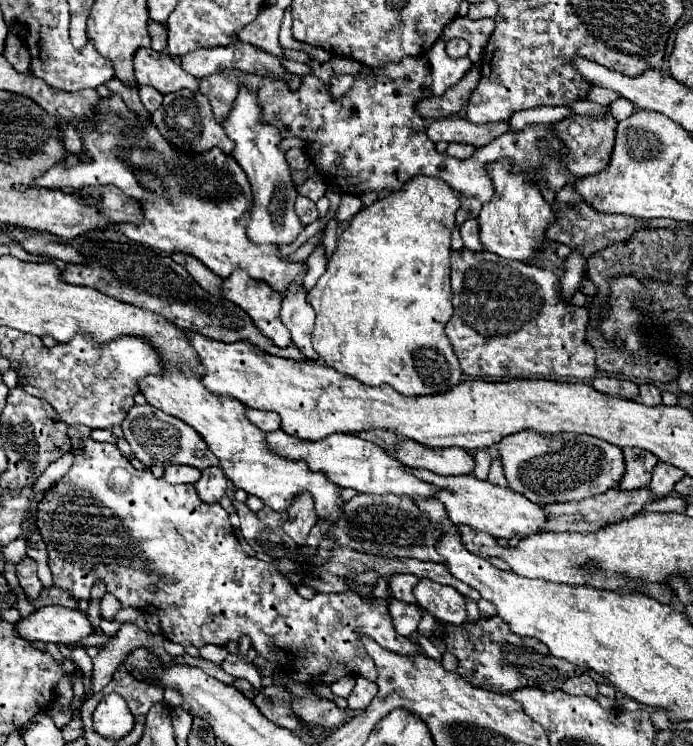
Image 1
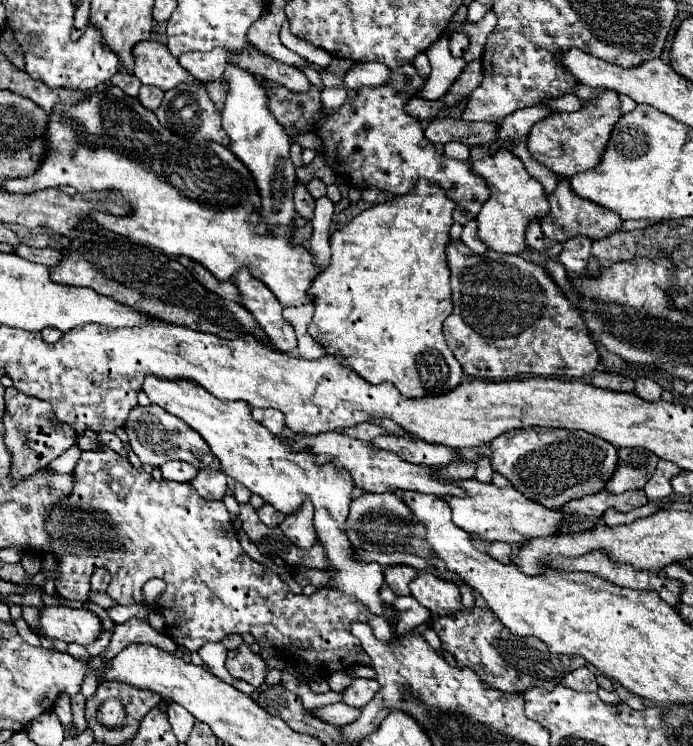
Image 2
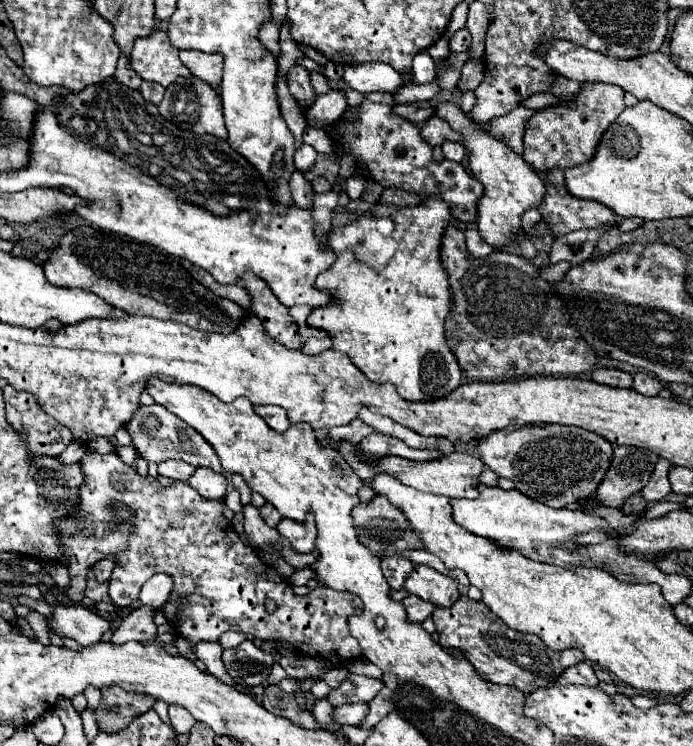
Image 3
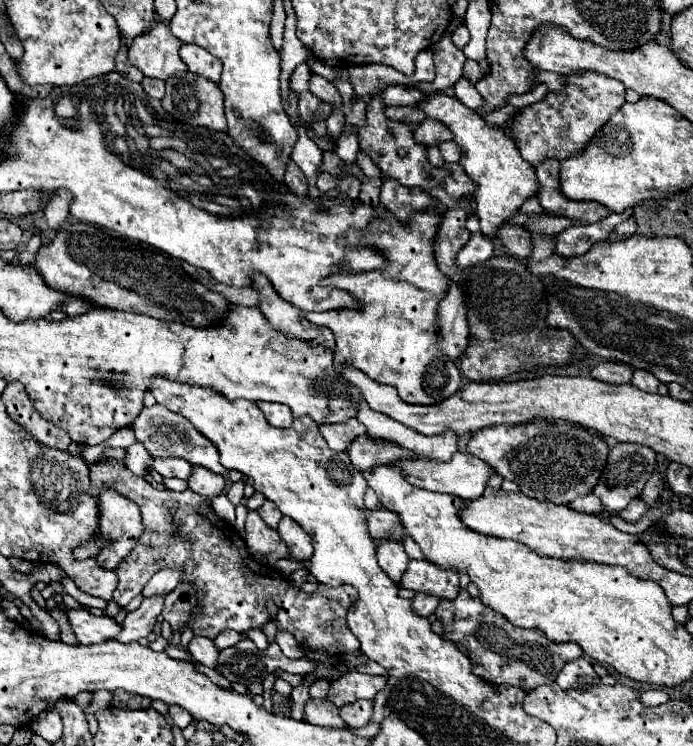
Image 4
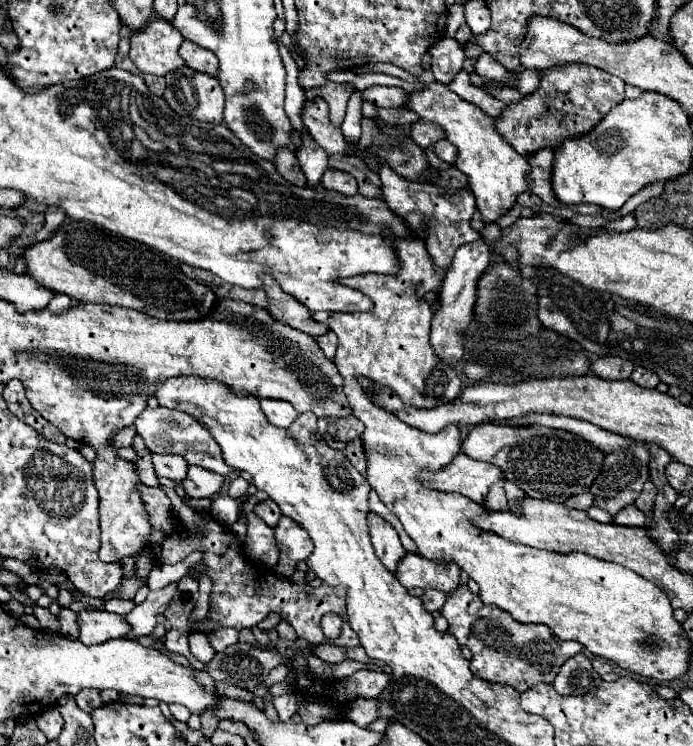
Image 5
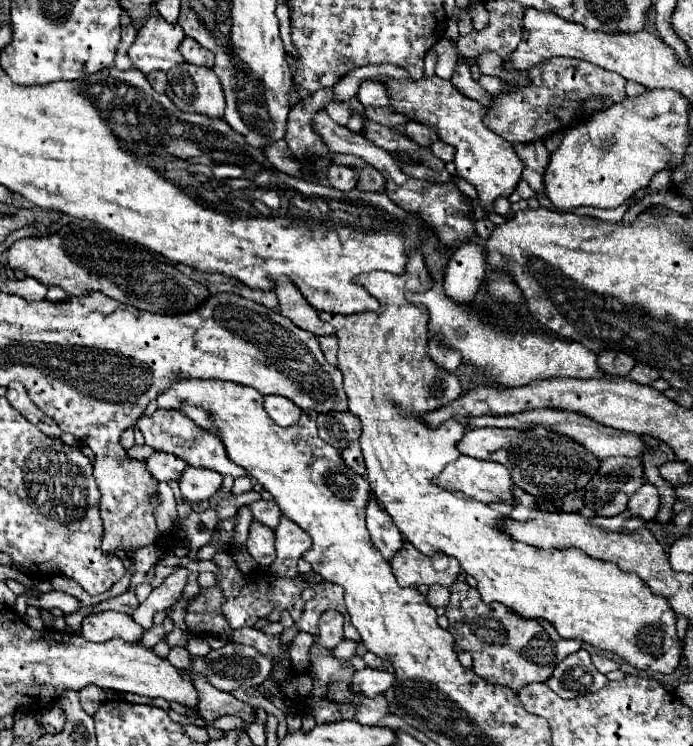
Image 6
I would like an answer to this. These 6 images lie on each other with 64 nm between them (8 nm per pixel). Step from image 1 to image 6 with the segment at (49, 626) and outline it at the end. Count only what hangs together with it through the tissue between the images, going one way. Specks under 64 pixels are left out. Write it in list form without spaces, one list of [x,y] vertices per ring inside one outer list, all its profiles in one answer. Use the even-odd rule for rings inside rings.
[[[98,612],[90,614],[82,622],[82,636],[92,642],[106,642],[112,638],[126,640],[130,644],[142,644],[144,628],[136,624],[128,614],[120,612]]]

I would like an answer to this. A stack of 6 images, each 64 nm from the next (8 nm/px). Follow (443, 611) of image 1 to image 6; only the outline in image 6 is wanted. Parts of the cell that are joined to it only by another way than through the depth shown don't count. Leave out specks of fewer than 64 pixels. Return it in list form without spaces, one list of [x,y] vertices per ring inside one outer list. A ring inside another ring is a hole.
[[[404,540],[404,548],[400,548],[396,556],[392,556],[390,566],[400,586],[450,586],[452,582],[456,582],[460,572],[460,564],[454,558],[442,552],[424,556],[408,540]]]

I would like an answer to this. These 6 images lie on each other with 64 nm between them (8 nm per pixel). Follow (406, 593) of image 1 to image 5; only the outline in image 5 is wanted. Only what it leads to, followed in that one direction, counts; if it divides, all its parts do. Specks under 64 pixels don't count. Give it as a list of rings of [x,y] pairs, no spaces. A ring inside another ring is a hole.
[[[370,512],[368,514],[368,528],[370,528],[370,538],[372,538],[372,546],[376,550],[376,556],[382,560],[382,564],[394,572],[398,560],[406,554],[398,532],[392,528],[390,522],[386,522],[380,514]]]

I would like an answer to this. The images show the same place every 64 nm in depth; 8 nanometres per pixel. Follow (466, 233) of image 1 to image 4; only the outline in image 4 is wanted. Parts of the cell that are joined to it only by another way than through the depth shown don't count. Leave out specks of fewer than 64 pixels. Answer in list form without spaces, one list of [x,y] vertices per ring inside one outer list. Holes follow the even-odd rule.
[[[472,234],[468,244],[456,256],[456,264],[458,264],[460,272],[470,270],[470,268],[480,266],[486,260],[490,260],[492,258],[492,250],[494,250],[494,246],[492,246],[490,238],[480,236],[480,234]]]

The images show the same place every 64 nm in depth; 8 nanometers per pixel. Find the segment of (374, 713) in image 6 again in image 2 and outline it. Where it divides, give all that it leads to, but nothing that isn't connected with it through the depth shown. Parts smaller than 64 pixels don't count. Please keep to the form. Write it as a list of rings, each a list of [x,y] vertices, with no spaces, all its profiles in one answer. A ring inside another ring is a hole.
[[[342,702],[340,704],[328,704],[328,706],[312,710],[314,716],[320,716],[320,720],[334,724],[334,726],[340,726],[340,728],[356,722],[360,718],[360,712],[362,712],[362,708],[348,708]]]

